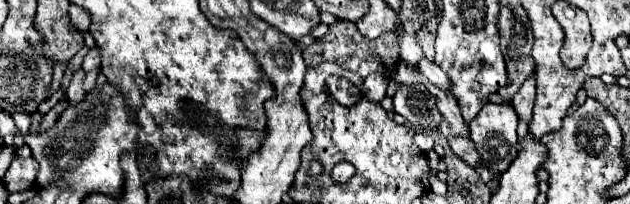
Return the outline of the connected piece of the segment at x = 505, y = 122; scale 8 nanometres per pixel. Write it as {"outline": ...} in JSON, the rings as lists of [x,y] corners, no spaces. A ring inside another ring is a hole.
{"outline":[[[485,103],[469,123],[481,159],[495,171],[507,171],[517,157],[517,123],[517,113],[507,103]]]}

